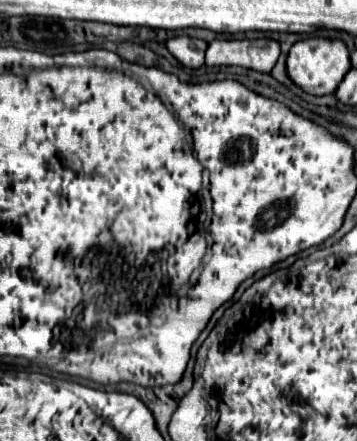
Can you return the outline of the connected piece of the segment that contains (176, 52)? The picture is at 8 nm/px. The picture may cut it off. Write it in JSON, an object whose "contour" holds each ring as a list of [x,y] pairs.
{"contour":[[[172,37],[166,41],[168,51],[186,67],[198,69],[204,65],[204,53],[208,43],[202,39],[192,39],[192,37]]]}

